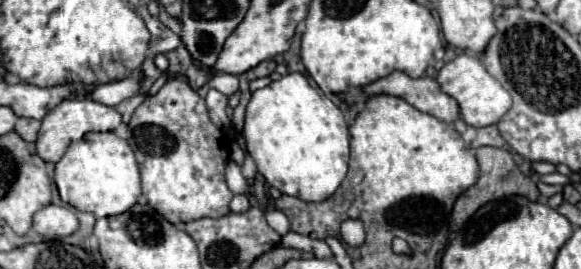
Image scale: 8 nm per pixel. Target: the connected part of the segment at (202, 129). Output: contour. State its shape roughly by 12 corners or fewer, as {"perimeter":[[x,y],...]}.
{"perimeter":[[183,74],[135,110],[149,206],[229,214],[229,144]]}

